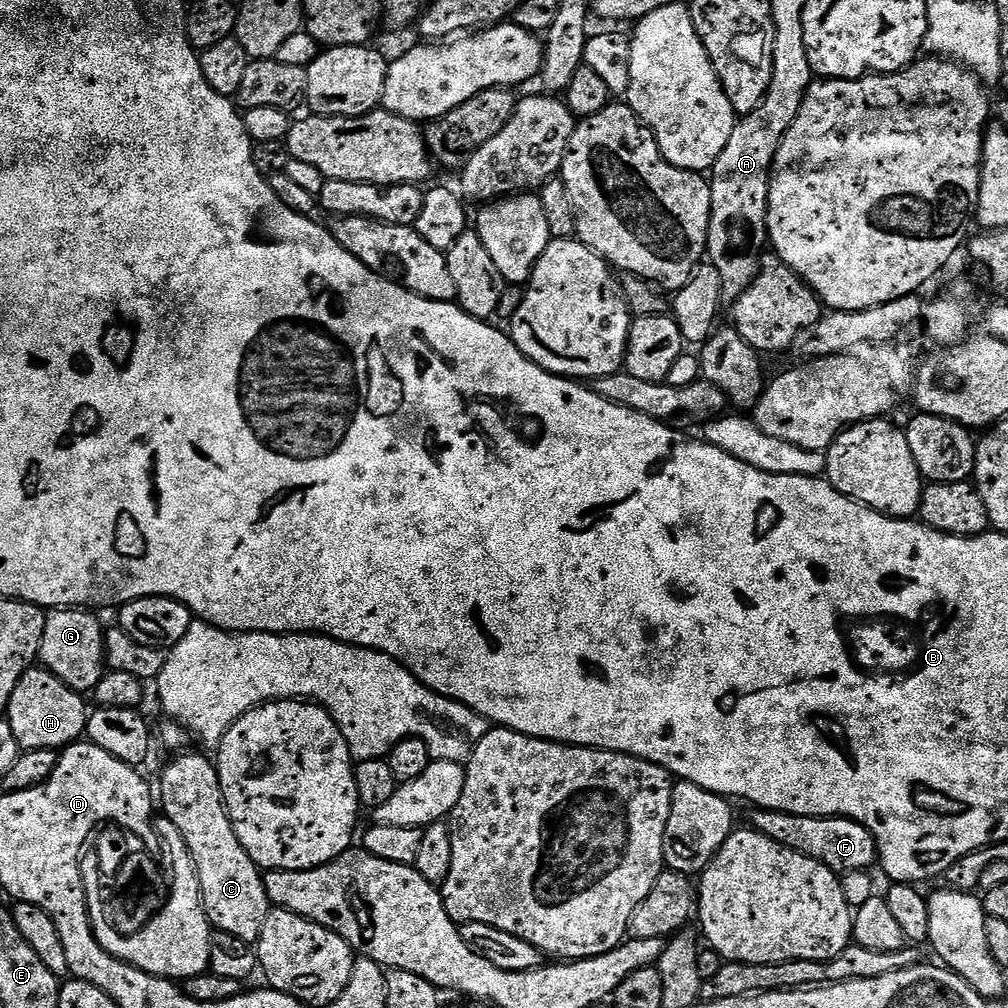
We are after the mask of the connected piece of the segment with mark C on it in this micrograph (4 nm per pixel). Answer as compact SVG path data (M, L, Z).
M192 751L173 755L176 757L165 766L160 776L158 800L164 803L166 820L178 826L194 856L205 912L213 929L255 945L270 911L264 878L250 854L246 854L242 842L238 842L238 834L234 834L215 763Z

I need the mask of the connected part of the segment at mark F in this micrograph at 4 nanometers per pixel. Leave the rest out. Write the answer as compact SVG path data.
M769 808L753 813L751 827L755 831L798 854L806 854L806 858L814 858L834 873L868 872L871 864L877 863L874 834L870 834L870 830L866 830L866 826L857 820L847 820L845 816L803 816Z

